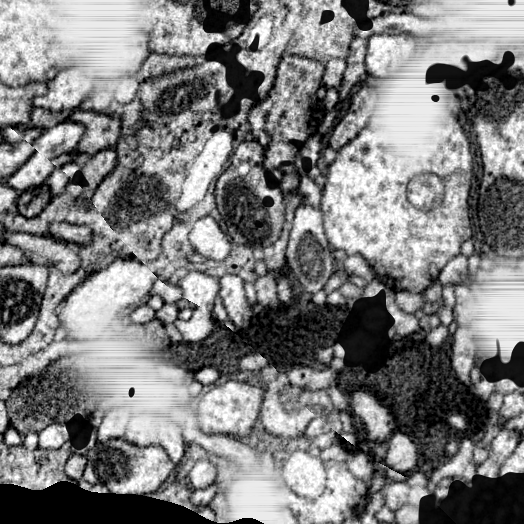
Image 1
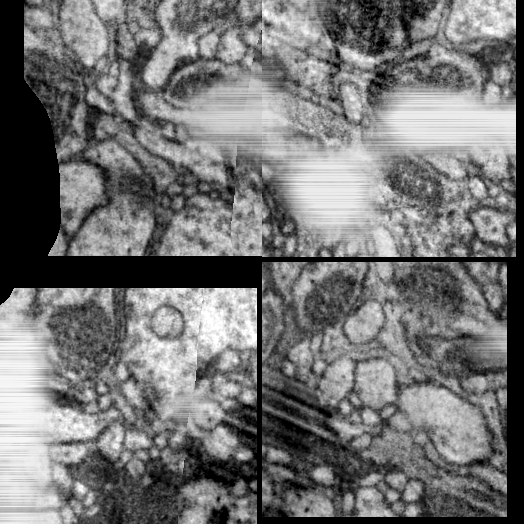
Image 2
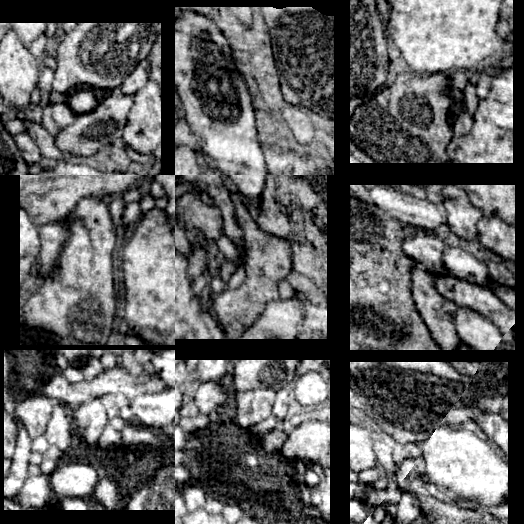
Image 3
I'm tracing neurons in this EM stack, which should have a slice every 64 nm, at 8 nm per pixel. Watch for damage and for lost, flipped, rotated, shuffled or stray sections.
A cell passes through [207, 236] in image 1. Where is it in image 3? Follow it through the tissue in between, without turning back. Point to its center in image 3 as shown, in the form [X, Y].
[312, 390]

